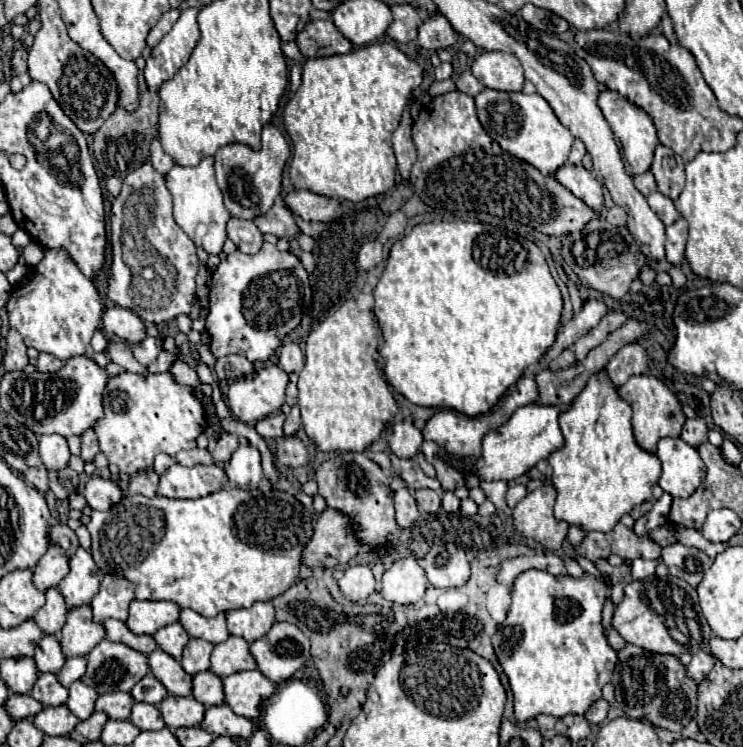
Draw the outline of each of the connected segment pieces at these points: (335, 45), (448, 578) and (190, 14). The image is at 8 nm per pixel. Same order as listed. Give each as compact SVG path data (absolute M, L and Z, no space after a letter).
M332 19L310 21L298 35L296 43L306 59L320 59L328 55L348 53L352 43L334 27Z
M436 545L420 561L432 587L462 587L470 579L470 565L464 549L456 545Z
M186 9L172 25L170 33L166 33L160 43L152 49L150 59L146 61L144 77L150 89L160 89L160 85L172 79L178 69L190 59L192 49L200 39L198 29L198 9Z

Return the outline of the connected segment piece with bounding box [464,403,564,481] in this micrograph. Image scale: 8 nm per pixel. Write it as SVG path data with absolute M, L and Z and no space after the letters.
M524 405L516 409L516 413L510 417L510 421L496 431L490 431L484 437L482 443L482 459L466 459L470 467L464 473L474 473L484 481L496 481L496 479L518 479L520 475L528 473L532 467L536 467L538 461L548 459L558 447L564 445L564 438L559 428L558 418L560 407L554 405Z

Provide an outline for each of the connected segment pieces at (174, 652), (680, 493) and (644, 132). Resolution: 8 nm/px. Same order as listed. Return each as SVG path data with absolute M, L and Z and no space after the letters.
M172 623L172 625L166 625L166 627L158 629L154 633L154 639L156 639L158 649L162 649L164 653L168 653L176 661L180 661L182 649L184 649L184 645L188 643L190 637L188 637L188 633L184 631L184 627L180 623Z
M680 437L660 439L656 457L662 463L658 485L672 497L690 497L706 477L706 467L698 451Z
M604 89L600 95L598 95L598 107L602 109L602 115L604 119L608 121L616 141L620 143L622 147L622 155L628 163L626 167L626 173L628 175L640 175L640 173L646 173L652 165L652 157L654 157L654 147L658 145L658 137L656 137L656 129L654 129L654 123L652 119L648 117L646 111L642 111L640 107L632 105L628 99L624 99L622 95L618 95L616 91L610 91L610 89Z

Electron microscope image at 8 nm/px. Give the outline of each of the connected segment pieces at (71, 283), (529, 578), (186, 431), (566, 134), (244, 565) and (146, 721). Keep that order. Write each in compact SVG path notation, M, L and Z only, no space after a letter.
M46 251L44 259L34 267L30 281L12 291L6 311L10 327L24 337L28 347L66 361L86 353L102 319L104 305L92 281L80 273L76 263L64 251Z
M530 569L516 577L512 589L512 605L502 625L492 637L494 653L510 681L514 693L514 713L518 723L536 719L538 713L564 717L568 713L584 715L592 703L602 697L602 687L610 683L614 665L618 661L616 651L608 645L602 629L602 605L610 595L610 585L584 575L582 579L550 575L546 571Z
M122 371L108 379L104 389L104 413L106 415L94 425L100 439L100 451L126 475L152 467L158 453L174 457L182 449L194 449L198 435L208 427L200 399L190 387L176 383L170 373L144 377Z
M484 89L476 95L476 107L478 107L478 119L486 133L500 143L504 151L510 155L534 165L544 175L554 175L558 167L562 167L568 161L574 135L568 127L564 127L558 117L554 115L552 107L546 103L546 99L538 93L526 95L526 93L506 93L506 91L494 91Z
M226 487L218 493L200 497L200 499L168 499L168 497L144 497L144 495L124 495L114 507L110 507L108 511L92 511L90 515L90 523L86 525L86 529L92 535L92 559L98 563L98 569L104 575L118 575L124 577L128 581L132 581L136 585L136 599L144 599L144 601L172 601L178 607L188 607L204 617L216 617L218 613L228 613L232 609L242 609L242 607L250 607L256 601L272 601L274 597L282 595L296 579L298 579L298 569L300 569L300 555L304 545L310 541L312 537L312 517L304 513L302 503L284 491L272 491L270 497L266 499L264 493L260 489L254 491L242 491L238 487Z
M134 703L130 721L140 731L160 731L160 729L166 727L166 723L164 723L158 707L156 705L148 705L148 703Z

